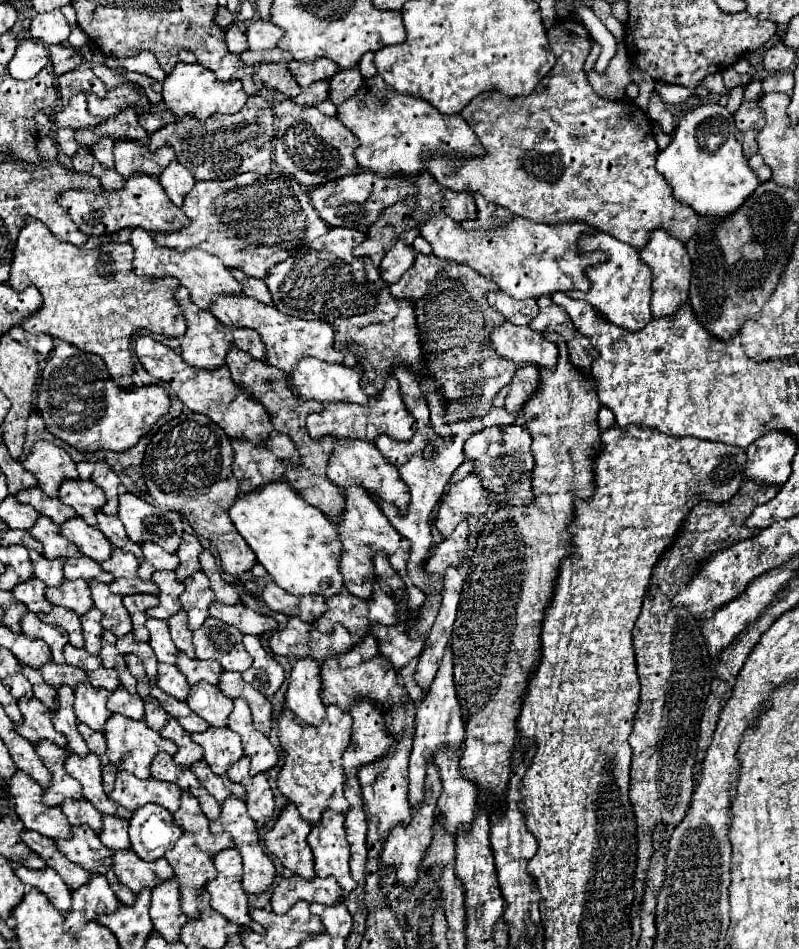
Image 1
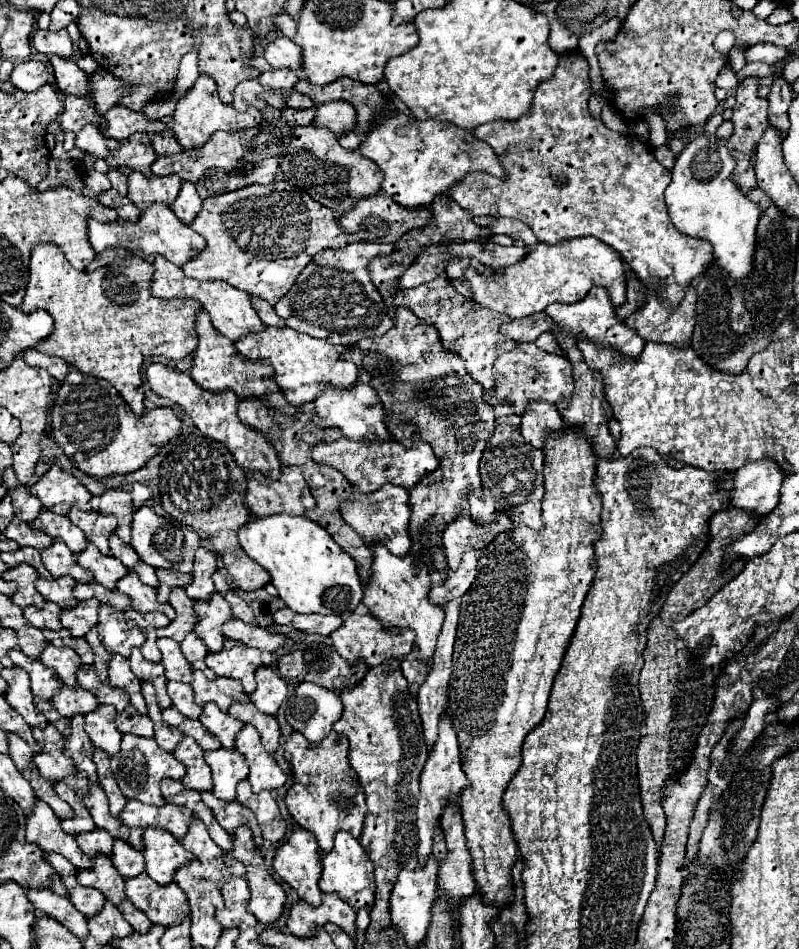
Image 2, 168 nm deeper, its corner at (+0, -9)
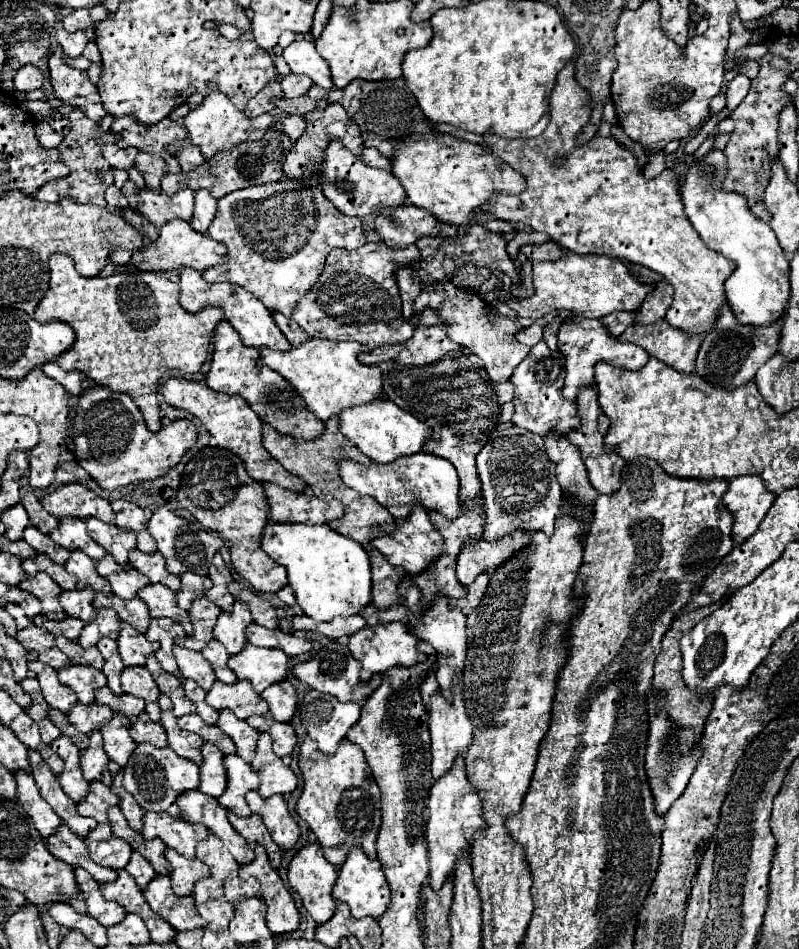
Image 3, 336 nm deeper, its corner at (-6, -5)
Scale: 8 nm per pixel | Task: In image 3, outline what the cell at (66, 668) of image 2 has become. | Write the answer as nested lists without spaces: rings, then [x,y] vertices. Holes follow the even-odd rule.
[[[69,666],[59,670],[59,680],[63,686],[71,688],[81,704],[93,704],[95,702],[95,690],[101,686],[107,686],[107,678],[103,672],[97,672],[95,668],[81,668],[81,666]]]

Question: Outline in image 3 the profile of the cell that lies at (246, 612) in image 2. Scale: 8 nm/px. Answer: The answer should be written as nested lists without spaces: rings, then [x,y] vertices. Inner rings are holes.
[[[255,594],[249,602],[247,602],[253,618],[255,618],[255,624],[259,626],[265,626],[265,628],[277,628],[277,614],[273,610],[273,606],[269,606],[259,594]]]

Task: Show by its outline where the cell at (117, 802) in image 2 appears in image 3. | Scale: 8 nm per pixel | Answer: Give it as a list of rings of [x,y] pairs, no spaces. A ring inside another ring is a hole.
[[[125,792],[121,796],[121,812],[125,814],[125,818],[129,820],[129,826],[137,832],[143,830],[143,810],[139,808],[139,804],[133,800],[133,796],[129,796],[129,792]]]

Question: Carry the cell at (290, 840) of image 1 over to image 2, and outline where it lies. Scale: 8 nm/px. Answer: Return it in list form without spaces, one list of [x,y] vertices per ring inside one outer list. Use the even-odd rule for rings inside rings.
[[[293,828],[291,836],[279,846],[273,858],[273,870],[297,890],[299,898],[319,906],[319,846],[309,830]]]

